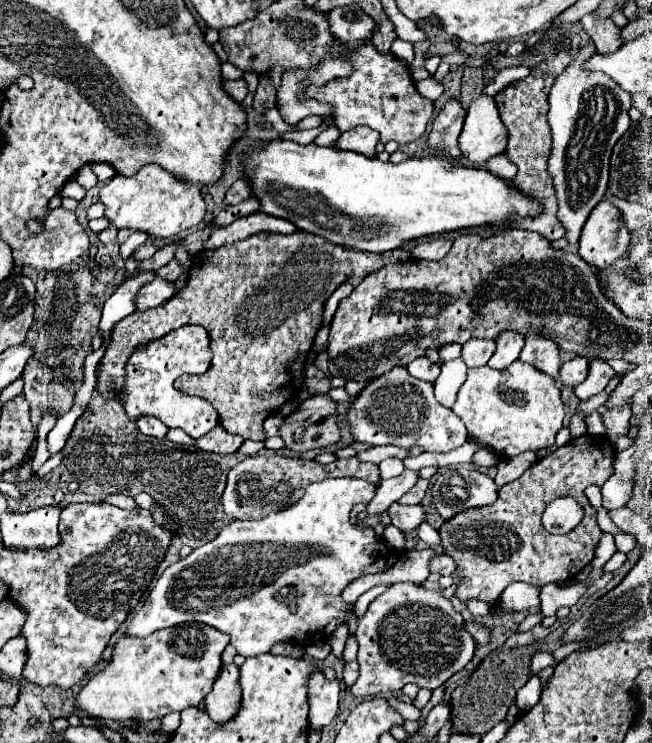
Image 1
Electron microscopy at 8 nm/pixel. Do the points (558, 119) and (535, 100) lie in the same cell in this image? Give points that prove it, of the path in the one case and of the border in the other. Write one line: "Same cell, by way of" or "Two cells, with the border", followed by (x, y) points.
Two cells, with the border (557, 199), (552, 177), (547, 171), (547, 161), (551, 154), (551, 130), (547, 121), (549, 103), (547, 101), (556, 78), (571, 64), (574, 56)

